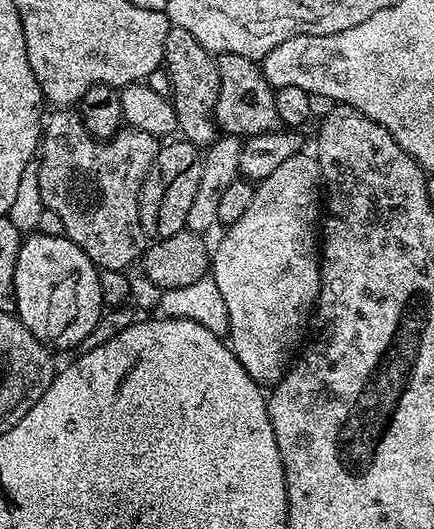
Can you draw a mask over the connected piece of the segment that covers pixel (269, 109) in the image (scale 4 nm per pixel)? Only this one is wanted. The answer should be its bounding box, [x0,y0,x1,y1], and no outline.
[213,55,282,137]

